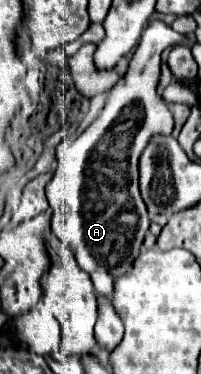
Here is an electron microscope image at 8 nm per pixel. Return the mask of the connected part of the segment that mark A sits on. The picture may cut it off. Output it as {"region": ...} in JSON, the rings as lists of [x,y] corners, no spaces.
{"region":[[[150,20],[146,30],[142,32],[142,40],[128,64],[126,74],[108,90],[104,110],[72,142],[72,148],[64,154],[64,158],[60,156],[60,166],[52,182],[46,186],[46,196],[54,210],[52,230],[62,242],[70,244],[76,262],[86,272],[108,272],[114,278],[118,278],[132,268],[136,256],[140,254],[140,246],[150,228],[150,218],[138,190],[138,162],[146,144],[150,144],[154,134],[170,136],[174,130],[174,118],[166,108],[162,96],[158,94],[158,82],[160,82],[160,54],[164,48],[176,42],[178,42],[178,32],[174,32],[170,26],[166,26],[160,20]]]}

